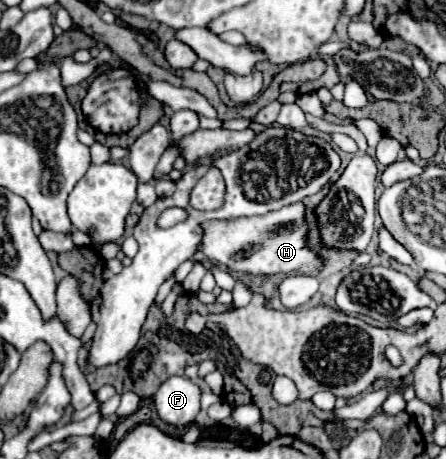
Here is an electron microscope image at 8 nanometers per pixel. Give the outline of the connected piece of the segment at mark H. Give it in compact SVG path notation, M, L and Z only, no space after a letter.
M303 203L283 207L279 211L267 213L263 217L237 219L237 221L207 221L203 223L203 253L231 273L273 277L281 273L297 275L319 275L325 267L325 257L309 249L307 245L307 221Z

